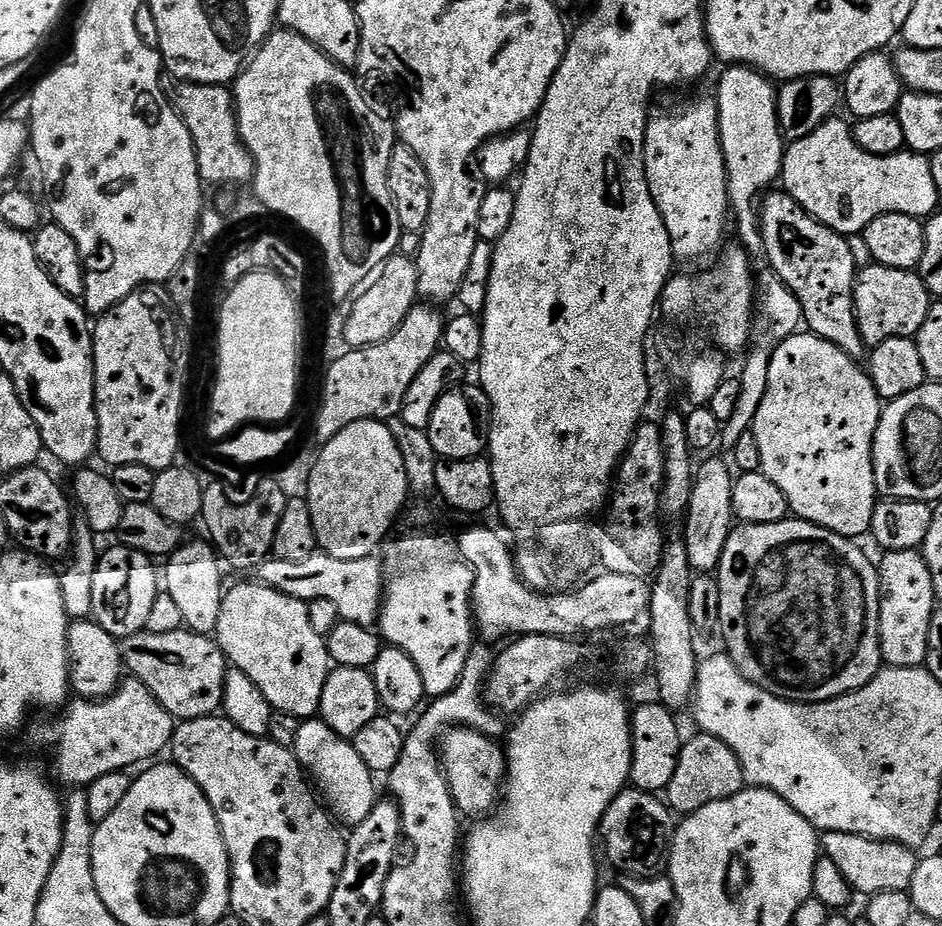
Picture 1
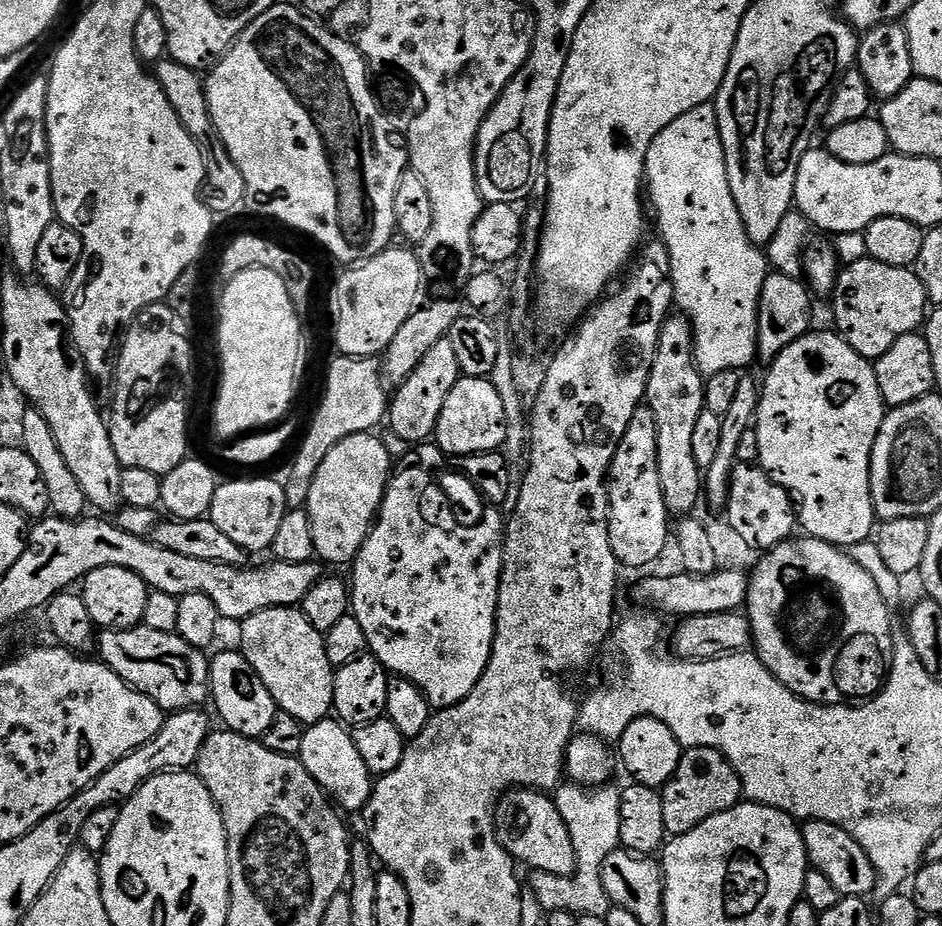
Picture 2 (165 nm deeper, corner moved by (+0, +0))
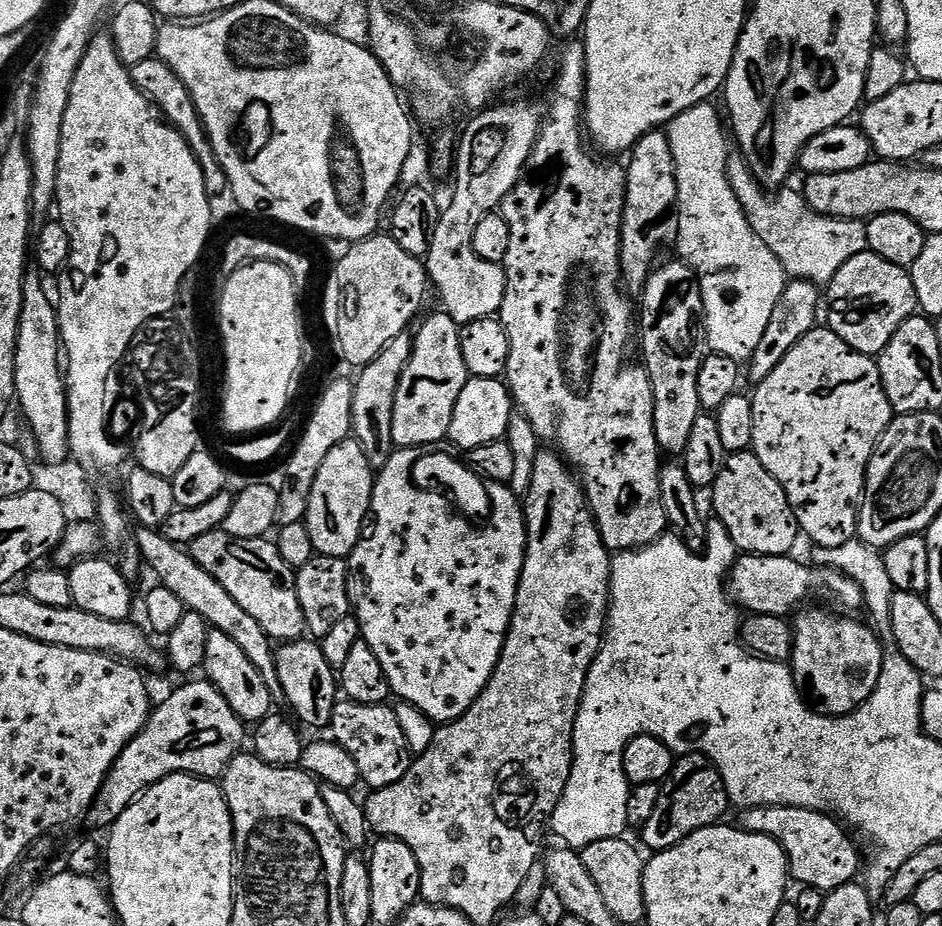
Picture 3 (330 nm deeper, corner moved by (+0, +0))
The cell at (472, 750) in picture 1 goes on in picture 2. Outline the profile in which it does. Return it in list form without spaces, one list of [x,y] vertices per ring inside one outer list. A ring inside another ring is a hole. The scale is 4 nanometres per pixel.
[[[521,788],[505,792],[496,805],[496,837],[513,860],[523,867],[525,864],[525,869],[536,868],[564,876],[571,876],[576,871],[570,830],[566,830],[566,822],[562,822],[562,814],[558,814],[556,801],[547,791]]]

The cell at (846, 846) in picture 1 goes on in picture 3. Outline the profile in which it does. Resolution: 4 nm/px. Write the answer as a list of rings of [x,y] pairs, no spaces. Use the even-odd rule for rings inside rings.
[[[758,806],[743,809],[742,816],[747,831],[773,836],[780,843],[788,859],[791,879],[804,888],[816,888],[827,894],[853,883],[859,872],[861,875],[860,852],[835,815],[798,806]]]

